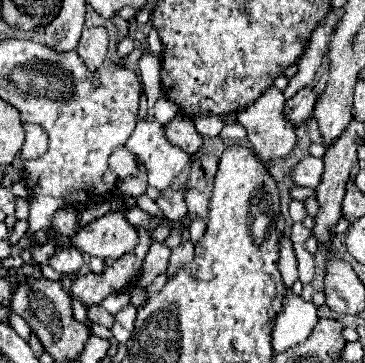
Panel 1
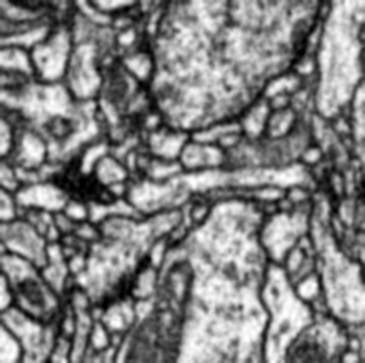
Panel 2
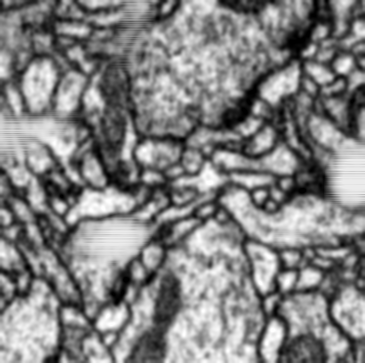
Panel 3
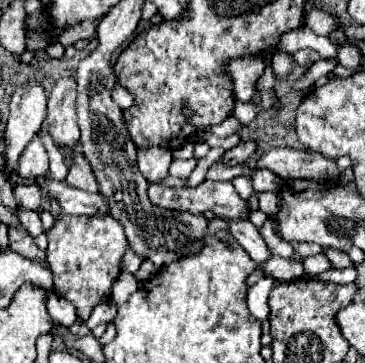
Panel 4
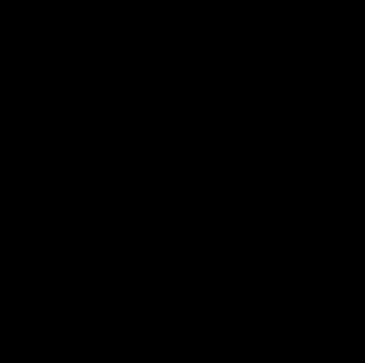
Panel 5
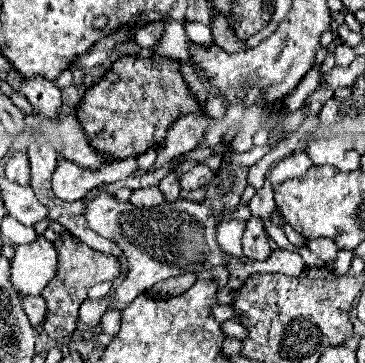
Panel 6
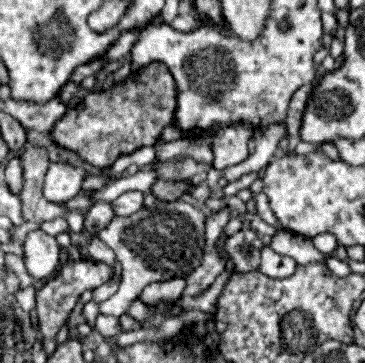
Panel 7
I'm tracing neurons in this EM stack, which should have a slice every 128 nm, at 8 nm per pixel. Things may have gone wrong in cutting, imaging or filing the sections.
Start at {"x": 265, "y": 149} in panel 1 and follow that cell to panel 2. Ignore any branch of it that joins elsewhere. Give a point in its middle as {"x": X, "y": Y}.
{"x": 254, "y": 121}

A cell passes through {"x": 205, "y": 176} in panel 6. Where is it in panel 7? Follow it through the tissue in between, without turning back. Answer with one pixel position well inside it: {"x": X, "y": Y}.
{"x": 166, "y": 191}

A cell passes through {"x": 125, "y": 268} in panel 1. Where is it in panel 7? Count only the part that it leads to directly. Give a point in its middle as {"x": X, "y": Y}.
{"x": 58, "y": 298}

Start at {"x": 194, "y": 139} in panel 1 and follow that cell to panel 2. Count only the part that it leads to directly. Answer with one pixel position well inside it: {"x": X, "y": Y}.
{"x": 194, "y": 157}

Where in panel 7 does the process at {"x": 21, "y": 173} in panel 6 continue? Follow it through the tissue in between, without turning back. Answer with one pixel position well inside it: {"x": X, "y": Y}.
{"x": 13, "y": 174}

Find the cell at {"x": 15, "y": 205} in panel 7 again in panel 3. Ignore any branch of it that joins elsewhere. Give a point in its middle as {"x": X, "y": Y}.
{"x": 111, "y": 201}

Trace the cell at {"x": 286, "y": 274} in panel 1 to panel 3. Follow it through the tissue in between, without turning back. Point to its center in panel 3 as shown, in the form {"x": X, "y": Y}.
{"x": 309, "y": 220}

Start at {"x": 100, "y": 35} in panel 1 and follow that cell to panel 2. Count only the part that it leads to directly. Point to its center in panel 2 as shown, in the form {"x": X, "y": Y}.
{"x": 84, "y": 79}

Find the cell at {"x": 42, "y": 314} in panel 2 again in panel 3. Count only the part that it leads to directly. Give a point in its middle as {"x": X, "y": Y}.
{"x": 0, "y": 254}

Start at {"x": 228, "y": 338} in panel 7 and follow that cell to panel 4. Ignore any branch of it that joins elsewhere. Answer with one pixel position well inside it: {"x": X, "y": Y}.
{"x": 306, "y": 340}

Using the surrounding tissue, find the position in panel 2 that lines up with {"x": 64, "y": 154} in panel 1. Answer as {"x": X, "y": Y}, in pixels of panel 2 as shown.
{"x": 64, "y": 154}

